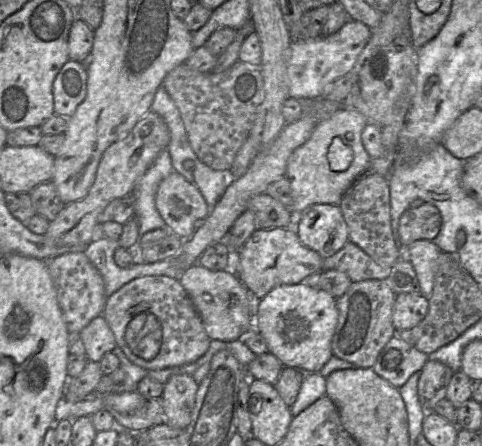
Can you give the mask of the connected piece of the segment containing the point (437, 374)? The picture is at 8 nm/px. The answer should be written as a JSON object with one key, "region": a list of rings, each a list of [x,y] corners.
{"region":[[[428,359],[420,371],[418,397],[427,412],[432,412],[435,405],[446,398],[449,382],[454,372],[439,361]]]}

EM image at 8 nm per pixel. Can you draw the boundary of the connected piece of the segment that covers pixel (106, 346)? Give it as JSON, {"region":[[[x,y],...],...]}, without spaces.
{"region":[[[103,315],[94,318],[79,334],[88,361],[99,362],[104,354],[117,347],[114,334]]]}

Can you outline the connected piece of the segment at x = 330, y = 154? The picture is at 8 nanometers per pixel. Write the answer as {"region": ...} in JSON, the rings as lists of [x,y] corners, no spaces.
{"region":[[[343,107],[317,124],[311,137],[288,159],[286,177],[292,188],[290,210],[301,214],[314,204],[339,205],[344,194],[358,178],[371,171],[372,159],[366,151],[361,134],[368,119],[360,112]]]}

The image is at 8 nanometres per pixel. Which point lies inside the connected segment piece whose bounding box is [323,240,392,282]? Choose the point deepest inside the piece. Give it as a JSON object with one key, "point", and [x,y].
{"point":[351,259]}

